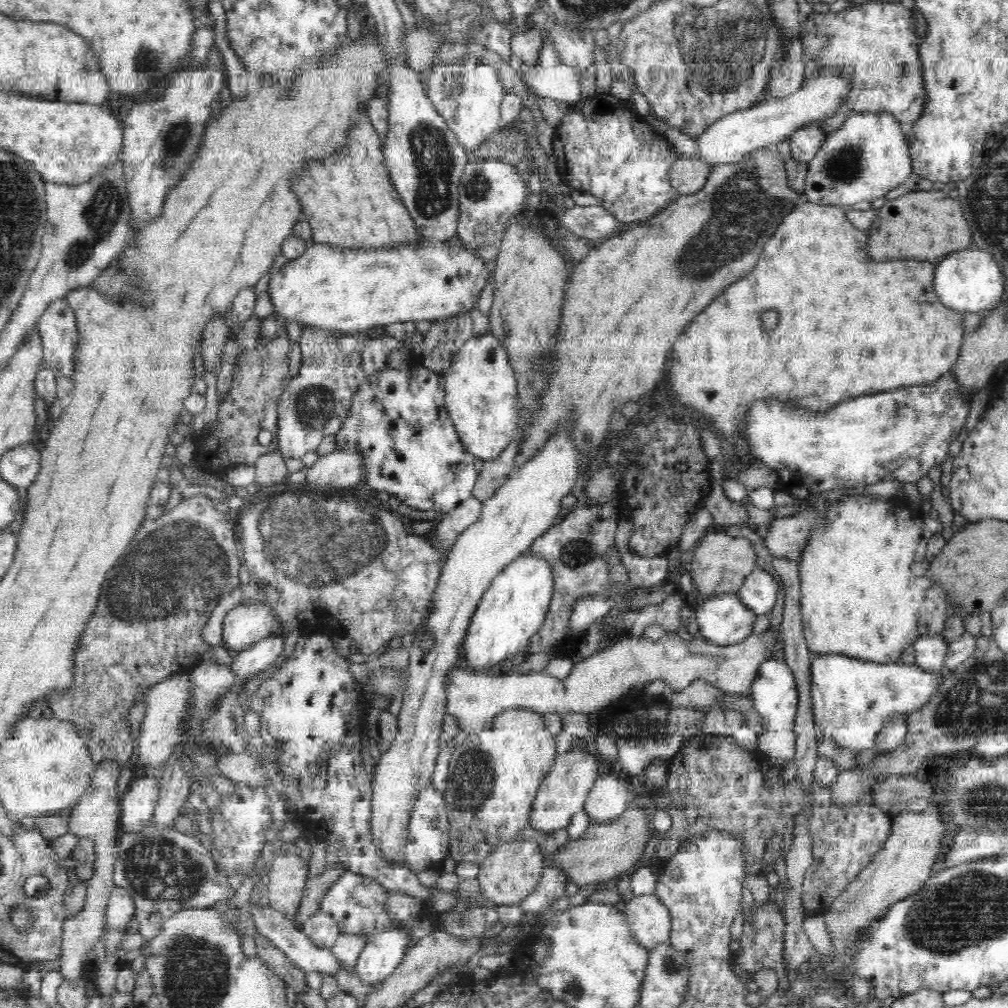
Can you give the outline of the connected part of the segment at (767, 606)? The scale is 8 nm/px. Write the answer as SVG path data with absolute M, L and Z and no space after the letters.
M756 569L744 579L736 594L754 616L762 616L766 612L770 613L778 600L777 579L766 571Z

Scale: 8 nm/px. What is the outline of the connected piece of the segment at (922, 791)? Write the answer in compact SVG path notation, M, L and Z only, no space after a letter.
M889 775L873 783L877 802L881 803L890 814L908 810L912 798L934 798L934 789L920 775Z

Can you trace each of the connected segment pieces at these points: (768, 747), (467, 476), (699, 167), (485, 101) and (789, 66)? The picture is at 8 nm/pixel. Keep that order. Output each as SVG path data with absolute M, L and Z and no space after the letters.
M793 727L781 731L765 730L757 737L759 750L773 758L774 762L781 762L783 767L795 756L797 736Z
M410 366L407 368L388 368L383 367L382 370L372 371L371 374L366 375L362 382L354 388L354 394L350 396L350 402L347 403L346 417L343 419L340 430L336 434L336 450L337 452L355 454L359 458L360 466L358 468L358 478L361 483L364 482L368 488L373 492L387 492L390 497L398 499L399 503L406 504L407 508L419 510L435 510L440 513L446 513L452 510L455 506L462 503L464 500L472 497L472 490L476 481L478 472L474 467L475 457L466 451L466 448L459 441L456 430L454 429L451 419L446 412L445 403L445 378L443 373L438 373L426 366Z
M695 156L678 157L670 167L669 182L676 195L698 192L708 180L712 167L709 162Z
M465 56L454 64L436 63L436 66L430 66L423 78L432 106L466 149L473 150L502 127L500 106L504 90L497 70L492 66L483 64L473 56Z
M787 60L781 68L774 73L766 90L766 96L782 98L800 89L806 76L804 71L806 63L800 60Z

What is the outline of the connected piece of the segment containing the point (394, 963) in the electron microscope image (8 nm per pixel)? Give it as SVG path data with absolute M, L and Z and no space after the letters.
M386 933L372 937L358 956L354 972L360 982L376 985L384 981L402 962L410 939Z

